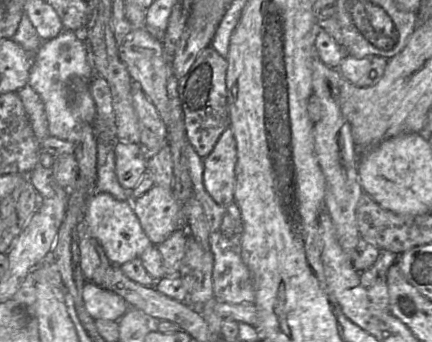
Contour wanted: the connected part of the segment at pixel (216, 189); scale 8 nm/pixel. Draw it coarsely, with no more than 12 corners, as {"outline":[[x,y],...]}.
{"outline":[[230,125],[203,159],[203,181],[219,205],[234,201],[236,141]]}

